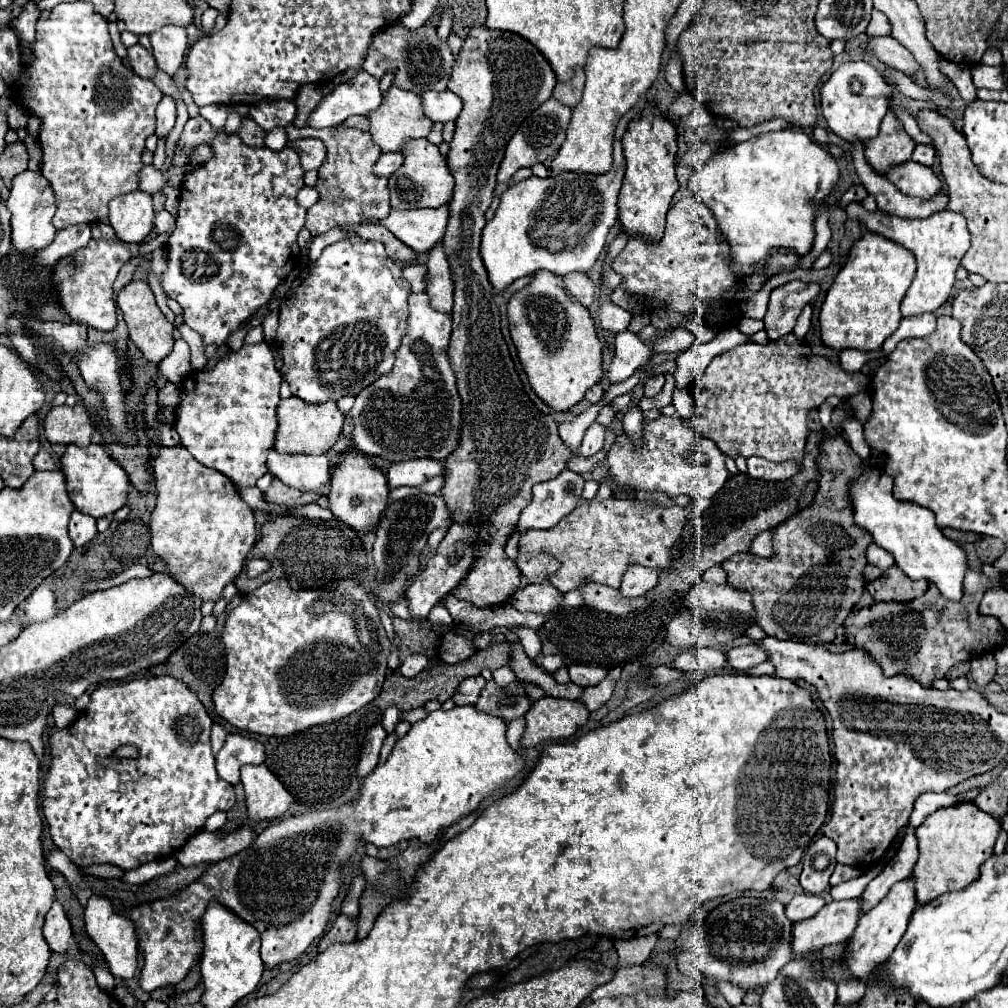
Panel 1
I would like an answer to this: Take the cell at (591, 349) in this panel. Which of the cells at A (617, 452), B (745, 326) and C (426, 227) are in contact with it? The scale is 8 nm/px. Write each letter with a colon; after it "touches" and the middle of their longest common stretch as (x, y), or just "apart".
A: apart
B: apart
C: apart

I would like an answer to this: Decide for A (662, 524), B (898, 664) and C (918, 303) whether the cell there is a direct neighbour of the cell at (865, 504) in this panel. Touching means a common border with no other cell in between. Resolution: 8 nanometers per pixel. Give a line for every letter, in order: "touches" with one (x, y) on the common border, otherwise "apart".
A: apart
B: touches (949, 598)
C: apart

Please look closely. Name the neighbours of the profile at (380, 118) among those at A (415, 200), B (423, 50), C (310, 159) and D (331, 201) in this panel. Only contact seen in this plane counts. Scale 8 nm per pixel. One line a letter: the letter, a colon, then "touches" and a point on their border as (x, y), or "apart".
A: touches (413, 139)
B: touches (407, 90)
C: apart
D: touches (375, 142)

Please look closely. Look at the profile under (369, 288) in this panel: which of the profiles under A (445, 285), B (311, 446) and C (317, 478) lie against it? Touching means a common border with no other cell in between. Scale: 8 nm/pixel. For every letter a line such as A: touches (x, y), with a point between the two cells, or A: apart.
A: apart
B: touches (314, 403)
C: apart

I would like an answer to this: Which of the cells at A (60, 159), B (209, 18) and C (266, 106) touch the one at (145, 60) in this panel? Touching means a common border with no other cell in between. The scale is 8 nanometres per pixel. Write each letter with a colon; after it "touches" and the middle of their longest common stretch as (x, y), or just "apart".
A: touches (140, 76)
B: apart
C: apart

